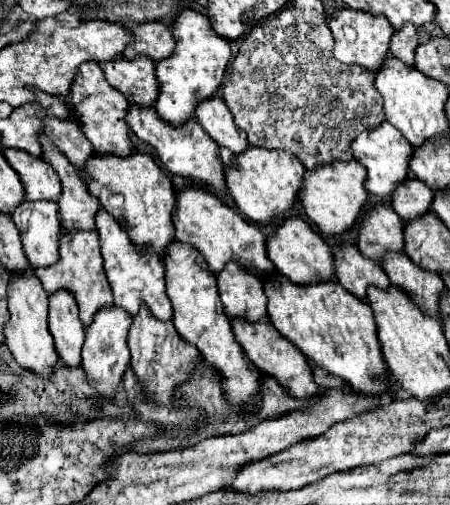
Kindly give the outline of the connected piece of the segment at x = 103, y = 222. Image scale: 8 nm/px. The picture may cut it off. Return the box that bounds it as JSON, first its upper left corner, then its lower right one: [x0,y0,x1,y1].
[95,209,173,321]

